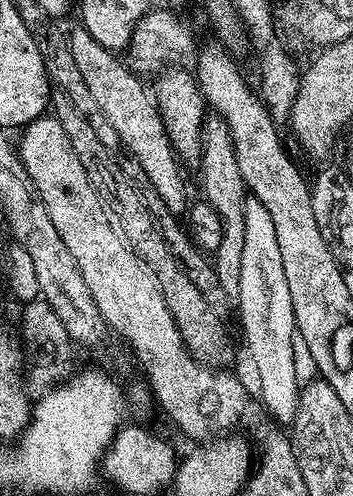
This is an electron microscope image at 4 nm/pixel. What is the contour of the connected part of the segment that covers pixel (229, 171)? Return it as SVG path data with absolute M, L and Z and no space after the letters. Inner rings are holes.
M215 113L209 114L204 121L204 148L200 154L198 170L200 170L200 187L204 190L203 198L218 213L218 217L222 221L222 241L214 252L216 283L226 294L236 297L239 296L242 285L242 245L246 238L246 221L243 220L244 198L250 192L242 181L241 170L238 169L238 157L234 155L234 141L230 137L230 129L226 125L226 121Z

